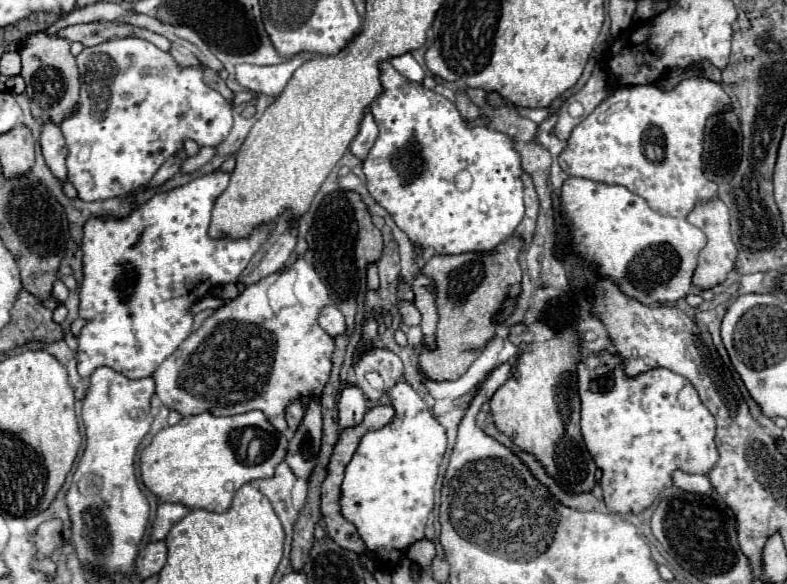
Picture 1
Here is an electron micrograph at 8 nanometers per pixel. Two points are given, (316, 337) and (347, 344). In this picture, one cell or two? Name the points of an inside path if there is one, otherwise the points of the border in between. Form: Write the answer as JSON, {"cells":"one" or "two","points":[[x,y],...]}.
{"cells":"two","points":[[320,398],[331,376],[332,356],[335,350],[334,338]]}

